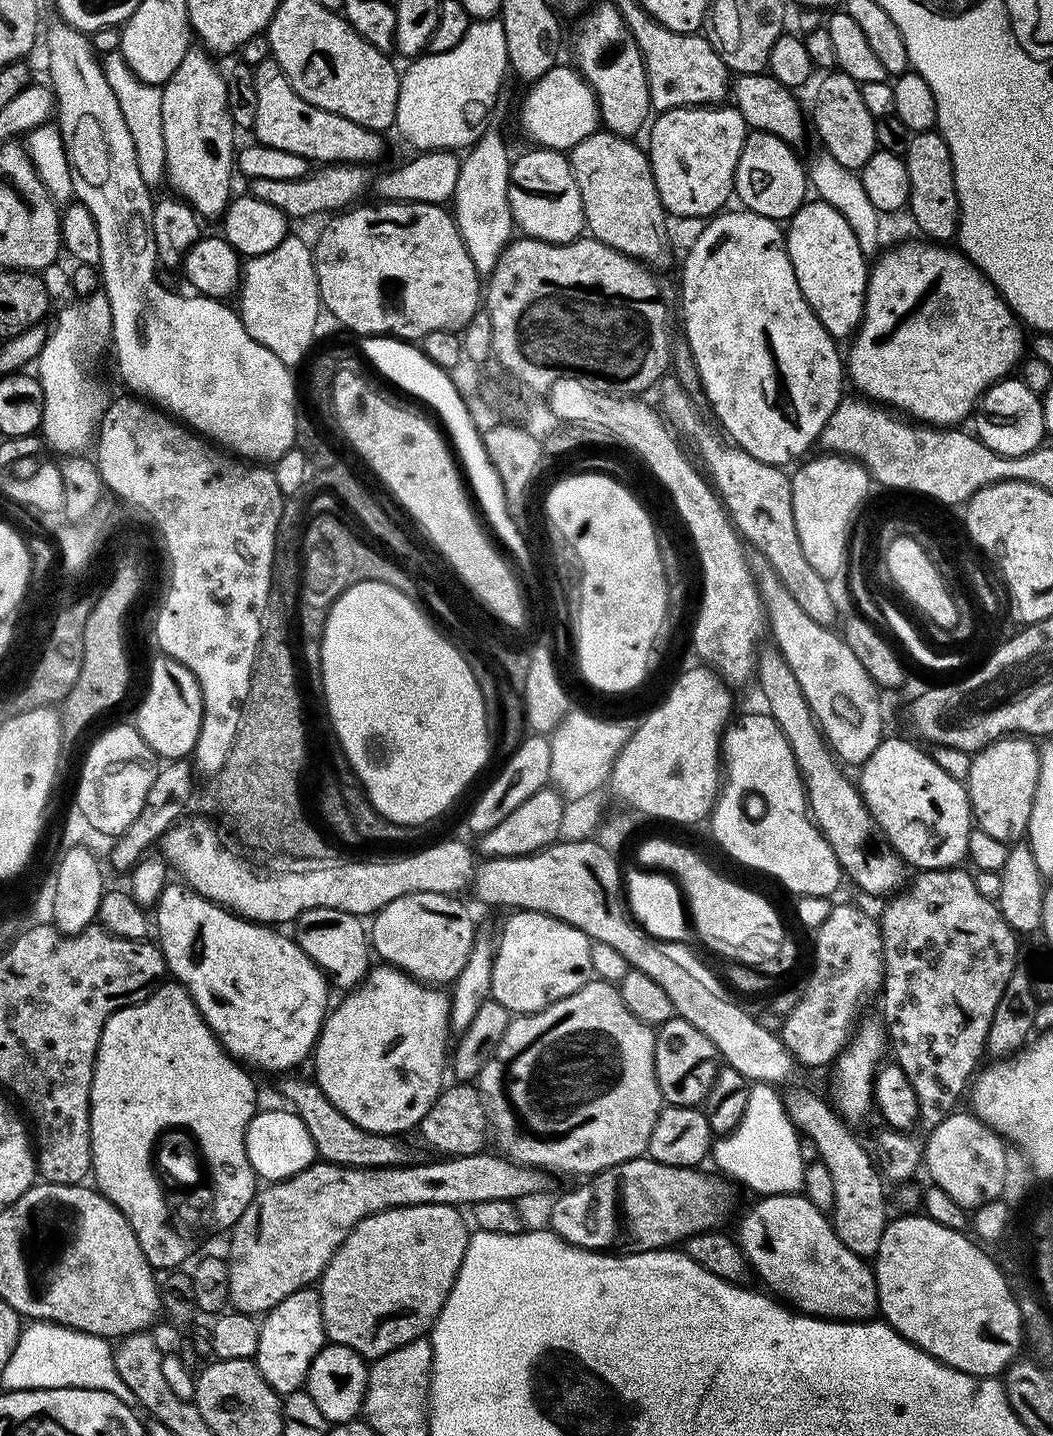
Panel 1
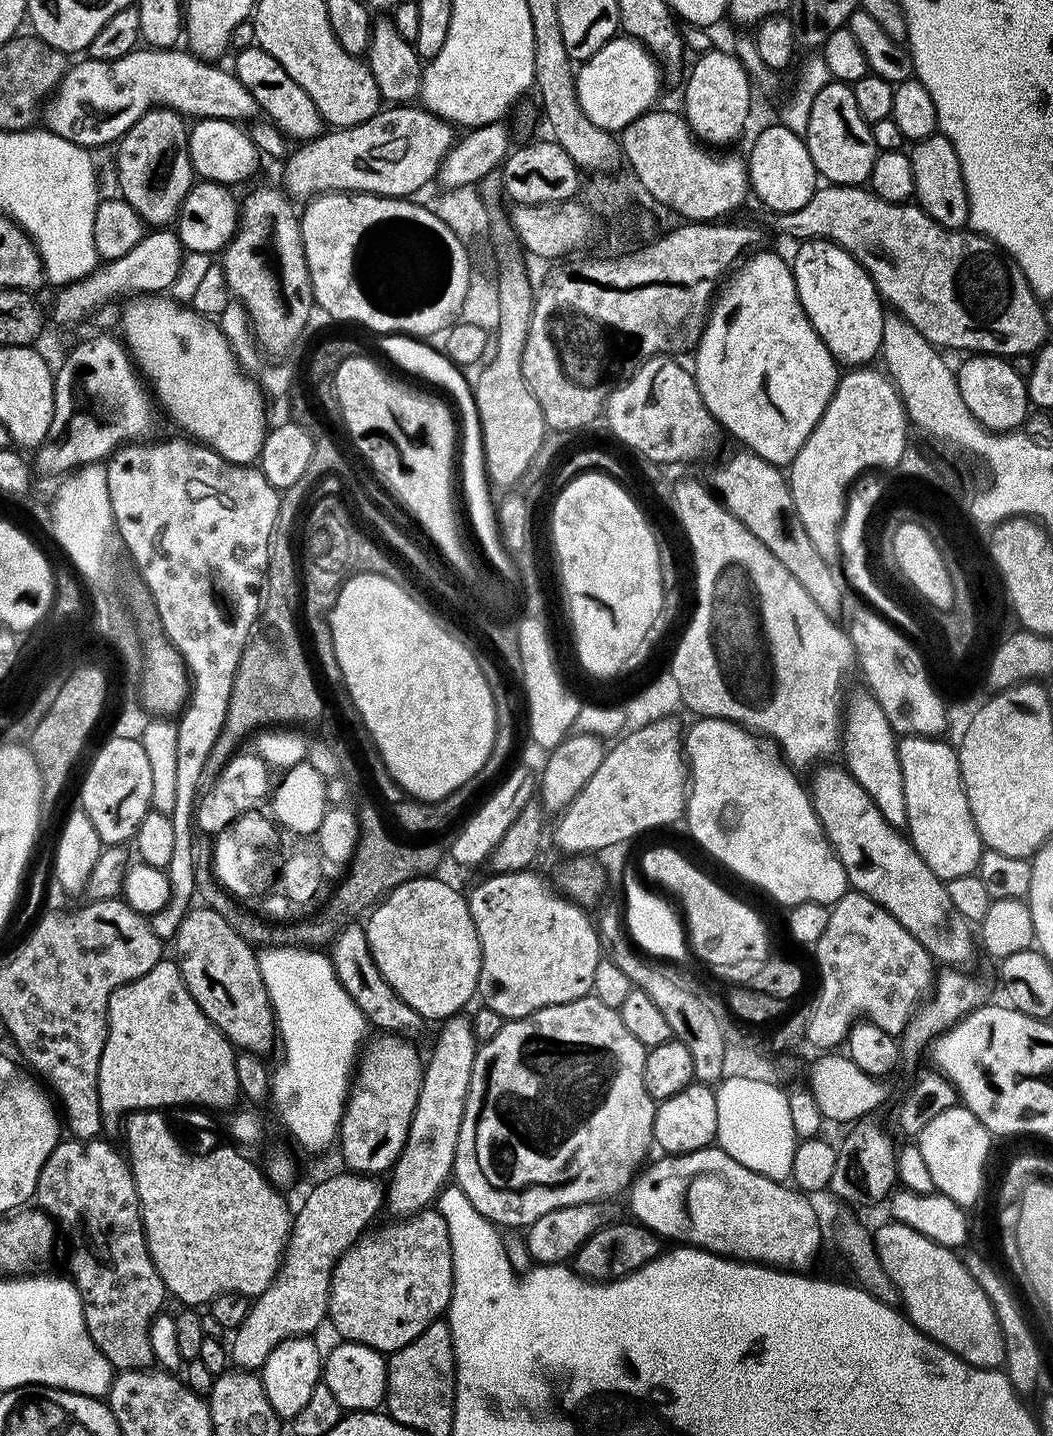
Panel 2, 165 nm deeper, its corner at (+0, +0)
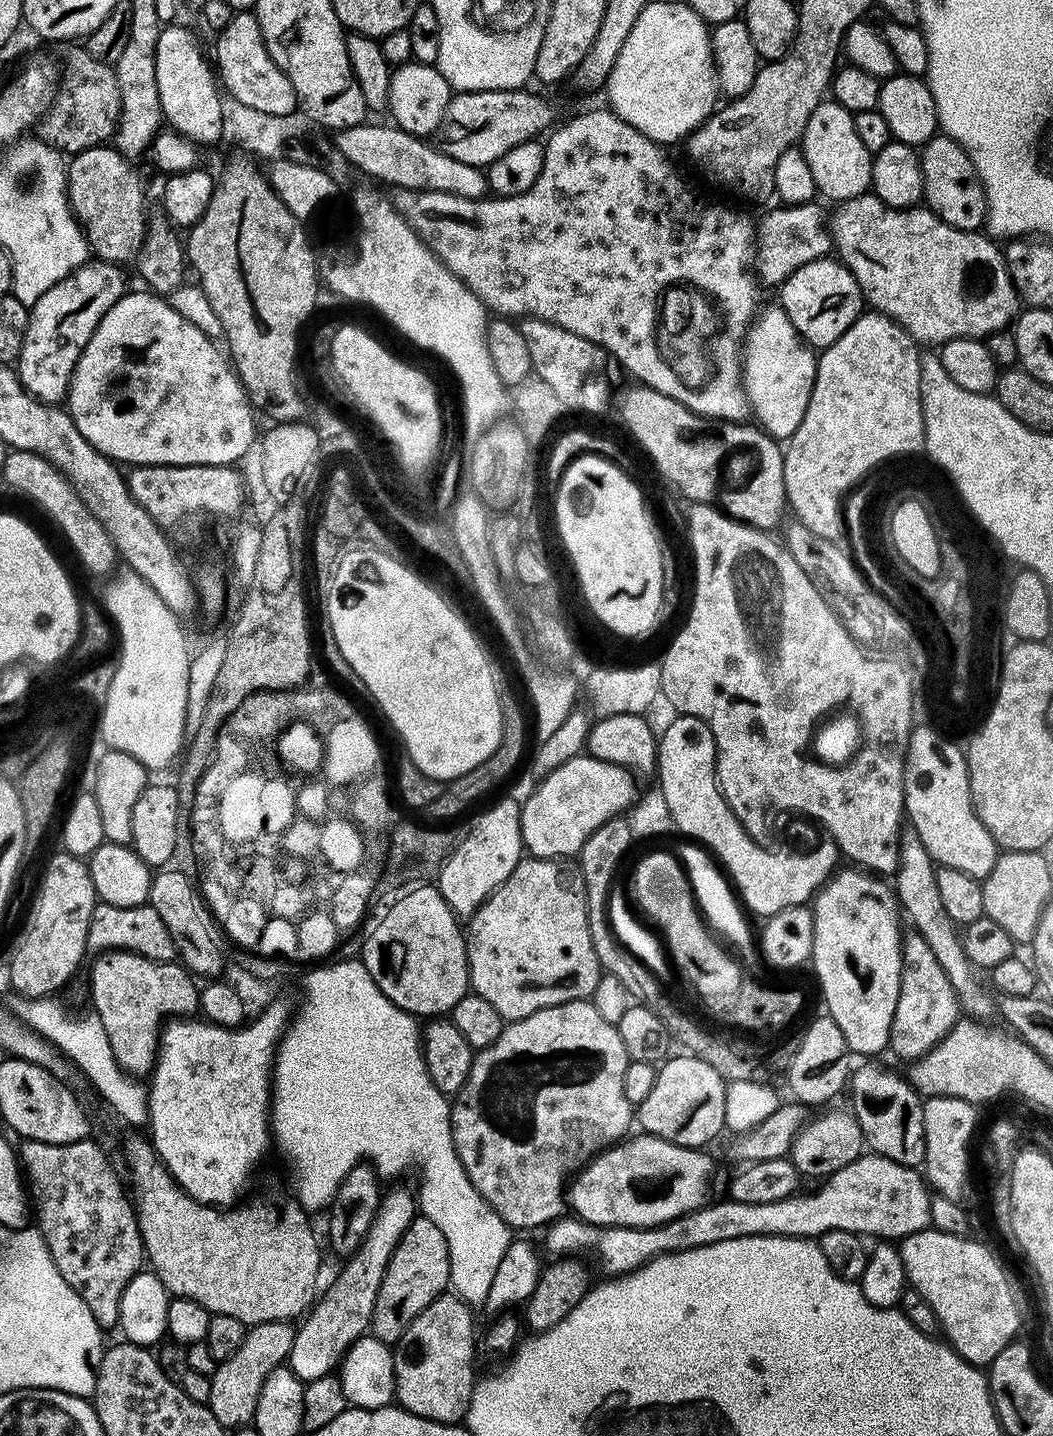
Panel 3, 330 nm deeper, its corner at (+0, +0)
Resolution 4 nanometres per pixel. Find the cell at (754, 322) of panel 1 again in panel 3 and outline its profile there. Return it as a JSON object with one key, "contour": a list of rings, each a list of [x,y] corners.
{"contour":[[[773,306],[759,313],[752,320],[747,329],[747,337],[743,342],[742,351],[742,381],[751,415],[758,419],[759,427],[771,437],[780,442],[787,441],[788,437],[798,430],[802,418],[806,414],[806,406],[810,402],[810,394],[816,377],[816,362],[818,356],[809,345],[805,344],[802,337],[797,334],[794,322],[784,313],[783,308]]]}

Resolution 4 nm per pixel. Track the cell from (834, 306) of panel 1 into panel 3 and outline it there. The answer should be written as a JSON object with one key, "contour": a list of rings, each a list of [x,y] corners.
{"contour":[[[836,258],[815,260],[794,270],[794,274],[790,274],[790,278],[779,285],[778,292],[779,307],[783,308],[790,322],[794,322],[796,332],[805,344],[816,350],[826,349],[835,340],[842,338],[842,334],[846,334],[846,330],[859,318],[862,311],[858,282],[852,271]]]}

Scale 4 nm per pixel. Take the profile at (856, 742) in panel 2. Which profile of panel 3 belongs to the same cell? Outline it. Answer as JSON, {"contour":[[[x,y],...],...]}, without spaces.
{"contour":[[[911,826],[905,827],[900,833],[900,866],[894,873],[897,903],[905,917],[910,918],[911,927],[926,940],[930,950],[937,955],[942,970],[946,971],[946,976],[954,988],[961,1013],[977,1022],[986,1022],[991,1015],[995,1015],[996,1002],[993,995],[990,996],[980,984],[975,967],[966,958],[957,927],[943,909],[942,898],[939,897],[938,891],[937,867],[936,861],[932,859],[926,846],[922,846],[922,838],[918,838],[918,834]]]}

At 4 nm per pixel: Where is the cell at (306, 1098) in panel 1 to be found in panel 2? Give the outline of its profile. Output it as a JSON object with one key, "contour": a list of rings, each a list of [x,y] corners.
{"contour":[[[205,906],[189,908],[176,931],[174,947],[176,947],[174,959],[186,982],[186,990],[190,990],[202,1014],[206,1014],[206,1018],[210,1018],[210,1022],[214,1022],[214,1026],[222,1030],[222,1034],[232,1043],[233,1048],[241,1052],[252,1052],[261,1058],[267,1057],[267,1052],[272,1047],[274,1049],[277,1047],[278,1033],[270,994],[266,990],[266,982],[262,982],[262,970],[257,949],[243,941],[230,928],[222,915]]]}

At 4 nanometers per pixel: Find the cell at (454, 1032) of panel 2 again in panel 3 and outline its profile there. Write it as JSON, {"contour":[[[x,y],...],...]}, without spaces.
{"contour":[[[392,1188],[380,1198],[380,1209],[372,1229],[354,1255],[343,1261],[344,1269],[332,1280],[328,1289],[319,1293],[310,1311],[296,1328],[296,1337],[286,1361],[287,1367],[302,1381],[322,1378],[337,1371],[338,1365],[348,1353],[348,1347],[369,1331],[372,1311],[378,1298],[378,1290],[384,1281],[388,1263],[400,1239],[418,1219],[418,1200],[404,1188]]]}

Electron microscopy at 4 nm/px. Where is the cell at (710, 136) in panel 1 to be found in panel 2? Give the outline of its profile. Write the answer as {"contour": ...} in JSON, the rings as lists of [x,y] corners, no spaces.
{"contour":[[[731,51],[701,52],[695,57],[696,65],[684,84],[684,108],[682,115],[687,120],[697,140],[708,146],[728,144],[744,132],[748,115],[752,112],[754,91],[748,81],[742,62]]]}

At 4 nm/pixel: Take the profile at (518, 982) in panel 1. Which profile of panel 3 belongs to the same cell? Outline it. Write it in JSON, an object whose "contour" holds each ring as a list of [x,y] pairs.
{"contour":[[[560,858],[554,860],[521,859],[520,865],[514,870],[514,874],[510,874],[510,878],[506,878],[506,882],[502,882],[502,886],[498,886],[486,897],[480,903],[478,911],[467,921],[466,939],[468,941],[468,979],[471,991],[477,996],[486,998],[486,1002],[490,1002],[490,1006],[494,1006],[494,1010],[498,1010],[498,1014],[506,1022],[521,1020],[538,1010],[553,1008],[571,1000],[588,1000],[594,986],[598,986],[602,975],[598,956],[594,952],[594,945],[590,938],[590,926],[587,924],[587,894],[580,869],[575,863],[565,862]]]}

